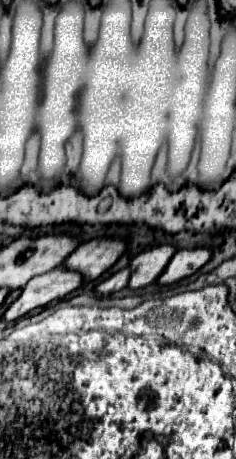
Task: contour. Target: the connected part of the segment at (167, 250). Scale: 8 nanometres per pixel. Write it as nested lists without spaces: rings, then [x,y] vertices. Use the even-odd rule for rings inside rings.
[[[156,246],[156,248],[150,248],[150,250],[138,254],[136,258],[132,258],[128,264],[130,272],[132,272],[128,288],[138,290],[138,288],[152,284],[156,280],[156,276],[160,276],[160,272],[166,268],[166,264],[174,252],[176,252],[176,248],[172,248],[172,246]]]

